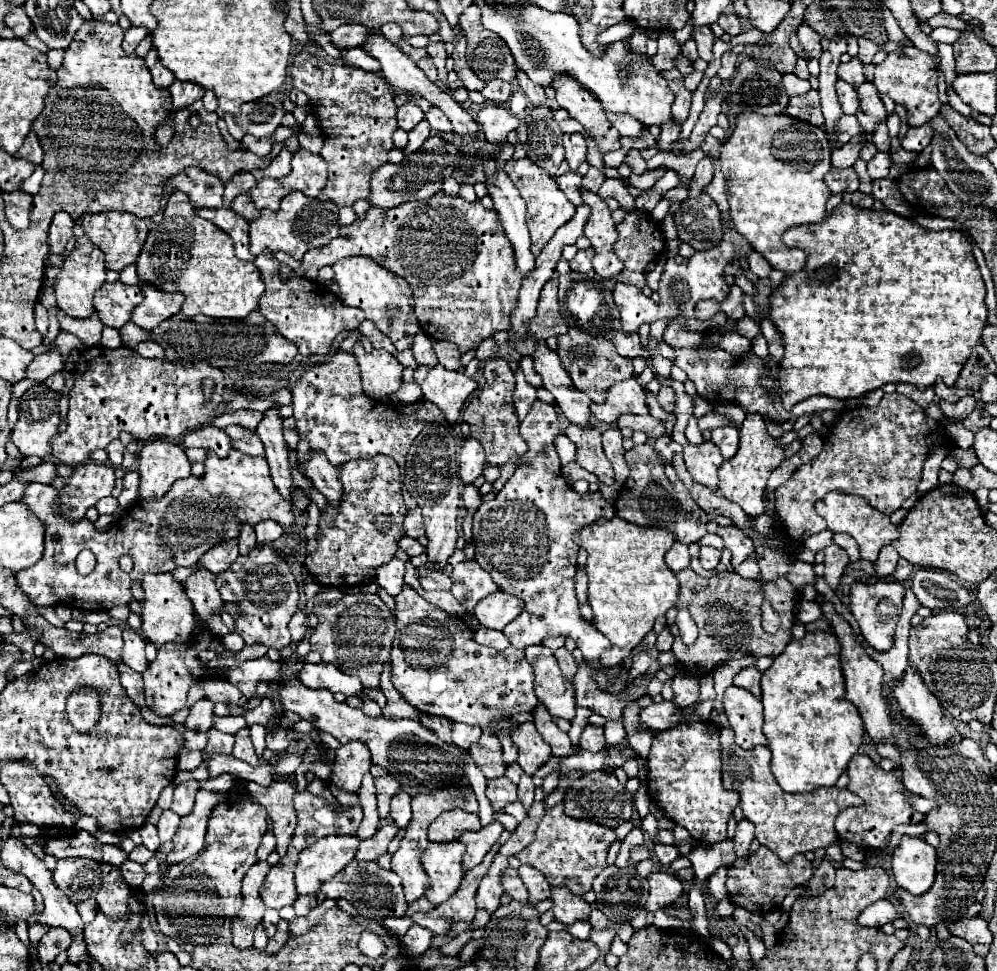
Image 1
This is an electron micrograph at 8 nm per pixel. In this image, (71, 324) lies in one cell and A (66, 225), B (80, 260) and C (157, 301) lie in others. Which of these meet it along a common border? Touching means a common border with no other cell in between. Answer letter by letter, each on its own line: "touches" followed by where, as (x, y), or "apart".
A: apart
B: touches (74, 316)
C: apart

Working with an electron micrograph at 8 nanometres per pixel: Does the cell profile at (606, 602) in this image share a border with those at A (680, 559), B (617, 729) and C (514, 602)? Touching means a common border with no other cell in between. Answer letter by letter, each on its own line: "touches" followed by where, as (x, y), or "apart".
A: touches (665, 561)
B: apart
C: apart

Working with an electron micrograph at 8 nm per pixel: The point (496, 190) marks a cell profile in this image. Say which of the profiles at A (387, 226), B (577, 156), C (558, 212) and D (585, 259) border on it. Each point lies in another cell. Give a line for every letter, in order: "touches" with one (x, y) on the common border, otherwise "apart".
A: touches (509, 242)
B: apart
C: touches (525, 206)
D: apart

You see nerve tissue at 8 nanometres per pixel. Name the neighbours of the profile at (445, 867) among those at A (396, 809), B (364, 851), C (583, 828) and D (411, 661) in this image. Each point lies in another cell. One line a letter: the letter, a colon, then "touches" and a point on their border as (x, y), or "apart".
A: apart
B: apart
C: apart
D: apart

